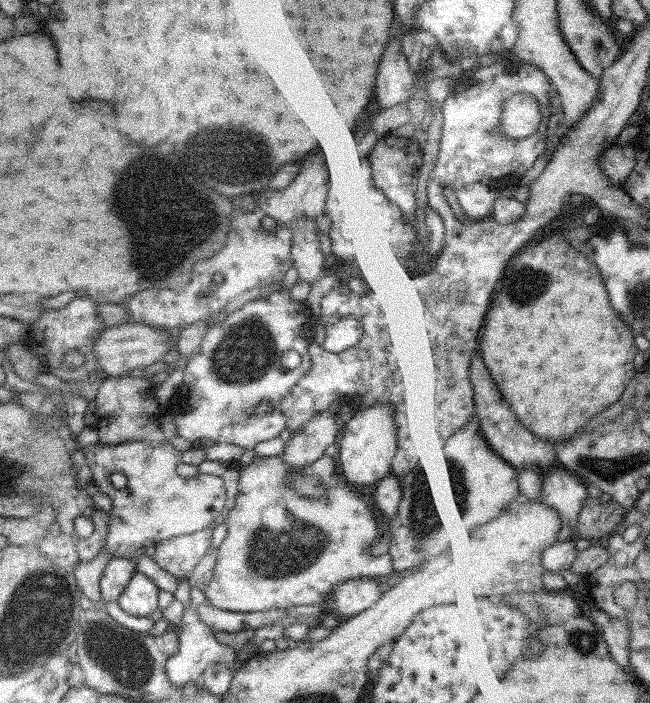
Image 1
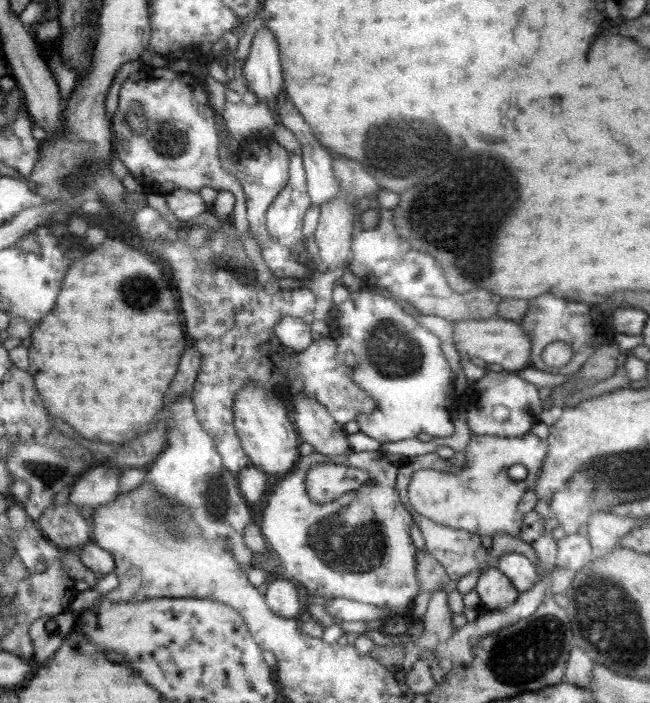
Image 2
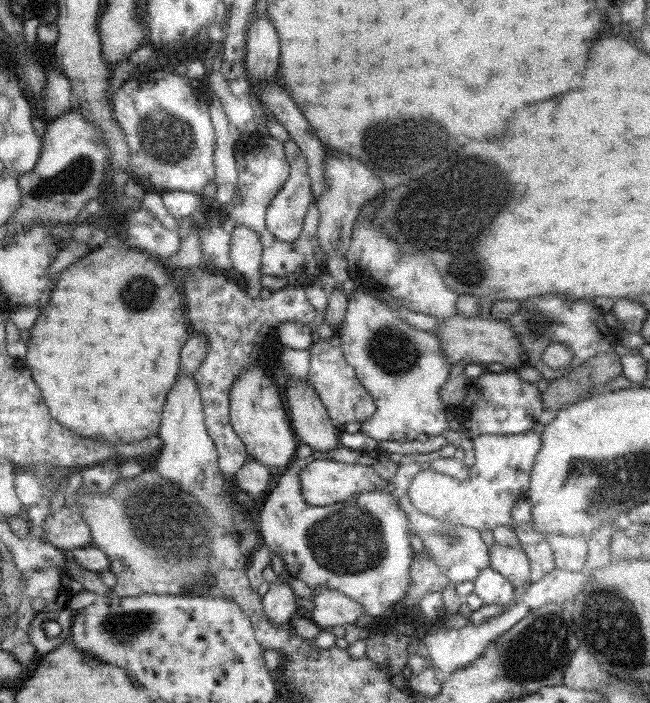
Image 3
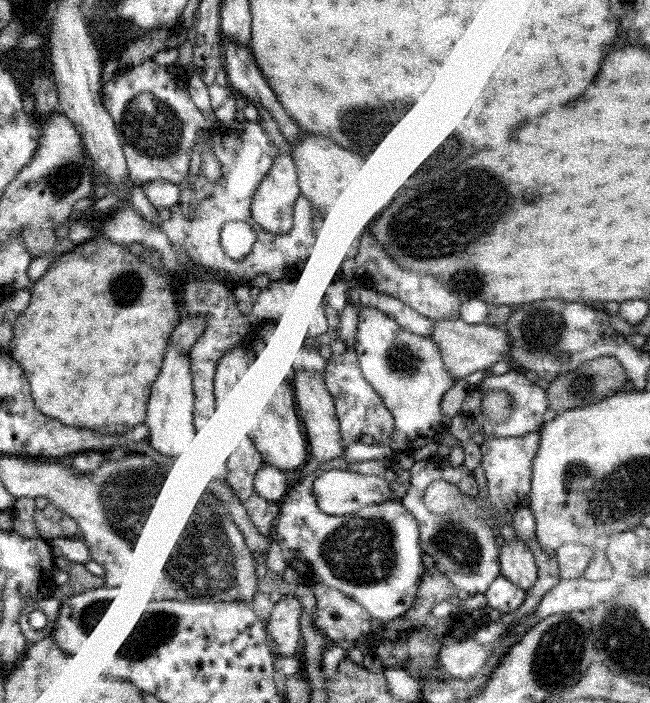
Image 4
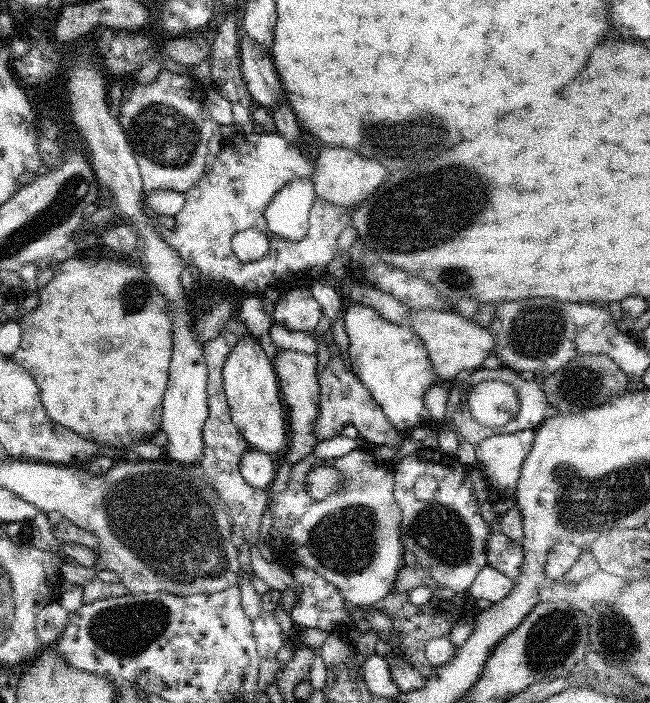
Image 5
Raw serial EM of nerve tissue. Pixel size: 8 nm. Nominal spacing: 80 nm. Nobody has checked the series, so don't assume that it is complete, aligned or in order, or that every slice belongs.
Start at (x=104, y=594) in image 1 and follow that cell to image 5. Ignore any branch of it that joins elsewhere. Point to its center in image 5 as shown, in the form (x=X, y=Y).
(x=503, y=555)

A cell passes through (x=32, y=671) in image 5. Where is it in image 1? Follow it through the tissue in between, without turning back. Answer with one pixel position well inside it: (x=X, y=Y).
(x=573, y=697)

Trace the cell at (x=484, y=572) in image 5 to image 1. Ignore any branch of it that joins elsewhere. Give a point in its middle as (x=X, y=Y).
(x=142, y=597)

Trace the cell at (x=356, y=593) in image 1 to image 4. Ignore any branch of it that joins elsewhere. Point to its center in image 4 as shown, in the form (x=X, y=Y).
(x=282, y=626)

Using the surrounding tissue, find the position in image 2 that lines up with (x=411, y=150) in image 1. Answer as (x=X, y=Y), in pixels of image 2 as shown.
(x=249, y=154)

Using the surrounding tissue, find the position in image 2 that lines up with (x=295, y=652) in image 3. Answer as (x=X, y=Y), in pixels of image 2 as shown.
(x=295, y=652)

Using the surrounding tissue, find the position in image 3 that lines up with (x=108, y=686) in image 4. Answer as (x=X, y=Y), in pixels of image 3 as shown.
(x=97, y=678)

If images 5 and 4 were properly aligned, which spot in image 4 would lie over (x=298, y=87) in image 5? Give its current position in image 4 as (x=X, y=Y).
(x=273, y=70)

